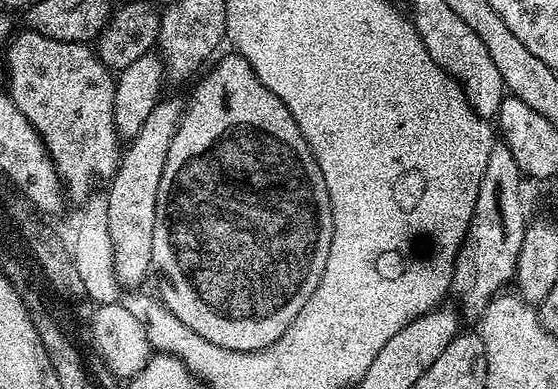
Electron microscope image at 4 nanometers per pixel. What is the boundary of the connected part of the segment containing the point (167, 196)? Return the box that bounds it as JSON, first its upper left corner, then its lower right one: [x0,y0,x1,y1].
[152,55,334,353]

